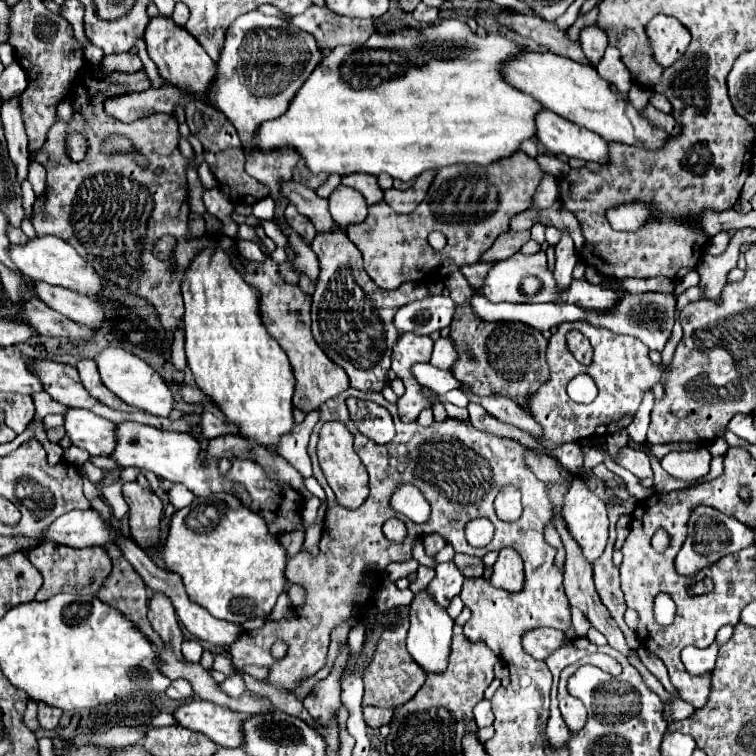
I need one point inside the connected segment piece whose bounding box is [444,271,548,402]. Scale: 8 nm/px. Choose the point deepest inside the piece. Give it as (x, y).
(493, 357)

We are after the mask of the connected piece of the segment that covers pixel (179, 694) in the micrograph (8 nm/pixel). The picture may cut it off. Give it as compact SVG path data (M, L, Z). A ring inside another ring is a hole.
M174 680L166 690L166 696L172 700L186 700L186 698L194 698L196 694L192 692L192 684L188 684L188 680Z

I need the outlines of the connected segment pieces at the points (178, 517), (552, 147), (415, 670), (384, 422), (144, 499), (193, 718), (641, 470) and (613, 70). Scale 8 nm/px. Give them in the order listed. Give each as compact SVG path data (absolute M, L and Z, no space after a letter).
M228 492L206 498L194 498L190 506L178 510L170 520L168 542L160 550L160 558L164 560L164 566L168 570L182 576L186 592L196 604L206 608L212 616L236 624L244 624L254 616L266 618L274 608L278 596L288 586L288 554L284 546L276 536L268 532L268 524L264 524L264 518L260 514L248 510L234 494Z
M542 110L536 114L536 138L550 154L564 154L568 158L582 158L594 162L608 160L608 144L602 136L564 120L562 116Z
M404 618L400 624L384 630L380 636L374 660L364 670L364 700L362 706L380 706L380 708L396 708L408 702L424 684L426 672L418 668L406 649L406 636L410 626L409 619Z
M348 398L346 406L350 418L356 418L356 428L364 436L377 444L387 444L392 441L396 430L390 412L384 406L378 406L368 400L358 400L358 398Z
M126 482L122 486L124 500L130 506L130 534L144 550L158 550L160 546L160 516L162 502L150 490L138 486L138 482Z
M192 700L188 704L182 704L174 712L174 718L178 726L200 732L218 746L242 746L242 716L224 706L208 704L206 700Z
M622 448L618 452L618 464L626 470L630 470L634 476L638 478L652 478L652 468L650 468L650 460L646 456L646 452L638 450L638 448Z
M612 46L606 48L606 54L600 60L600 64L596 66L596 70L604 80L612 82L612 86L616 86L620 92L630 90L632 76L628 72L628 68L624 66L624 62L620 60L620 52L616 48L612 48Z

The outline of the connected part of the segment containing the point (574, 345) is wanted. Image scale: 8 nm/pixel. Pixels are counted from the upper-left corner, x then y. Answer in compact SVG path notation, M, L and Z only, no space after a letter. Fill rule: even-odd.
M570 330L566 334L566 340L568 340L568 348L574 354L574 358L588 366L590 360L592 360L592 346L590 346L588 338L582 332L578 332L578 330Z

